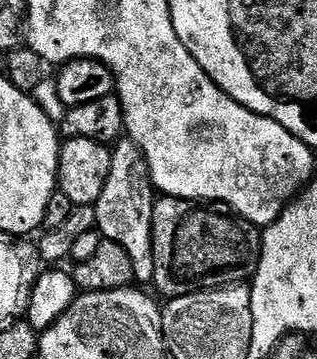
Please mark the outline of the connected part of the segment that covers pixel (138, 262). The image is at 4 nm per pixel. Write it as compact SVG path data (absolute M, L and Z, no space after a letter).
M122 138L112 150L112 162L104 190L95 205L96 228L105 241L126 248L134 268L134 280L142 286L153 283L156 277L154 268L152 226L156 190L152 185L149 166L144 153L129 138Z

